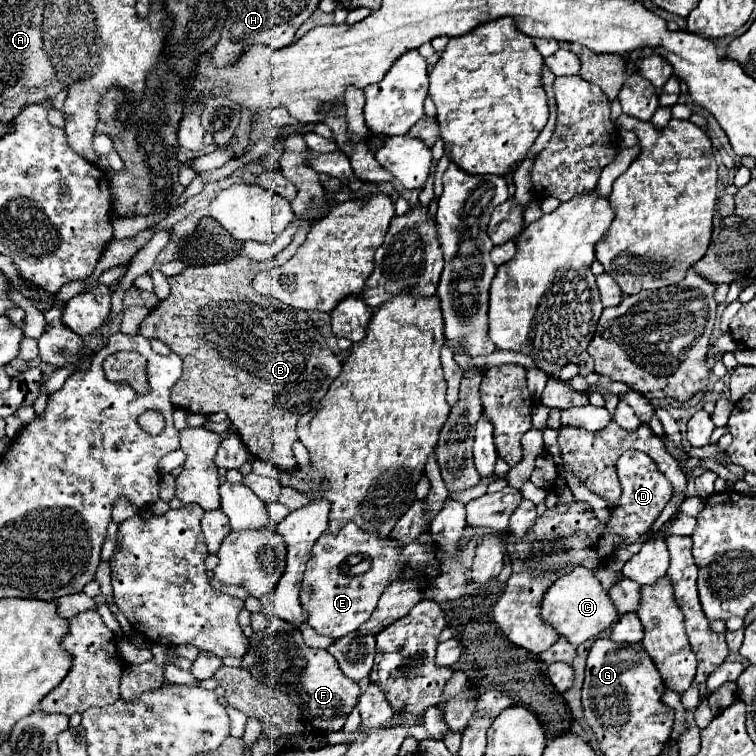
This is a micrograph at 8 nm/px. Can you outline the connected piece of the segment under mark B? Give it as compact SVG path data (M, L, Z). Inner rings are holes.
M236 256L222 264L184 268L178 276L168 278L172 292L144 318L142 336L162 340L184 362L182 378L172 388L174 406L198 414L226 412L254 458L272 462L280 472L292 472L296 468L292 444L298 440L298 418L294 416L306 414L318 404L318 398L326 394L342 364L304 310L294 310L252 288L254 276L270 266L272 262L254 262L246 256Z

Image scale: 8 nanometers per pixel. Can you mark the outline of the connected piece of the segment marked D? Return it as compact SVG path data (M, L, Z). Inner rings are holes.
M628 450L618 458L616 470L622 486L622 496L610 512L608 522L600 522L594 510L588 508L588 504L578 502L570 508L546 510L534 520L534 526L530 526L530 534L526 534L526 538L506 538L506 550L512 562L512 576L508 578L506 590L494 604L492 612L496 624L512 644L532 654L542 654L544 650L554 646L558 640L558 632L542 622L540 614L540 604L546 590L550 588L550 582L562 578L576 566L596 570L610 556L616 556L624 542L634 544L638 540L646 540L652 524L668 504L672 486L648 454ZM532 566L538 568L534 570Z

